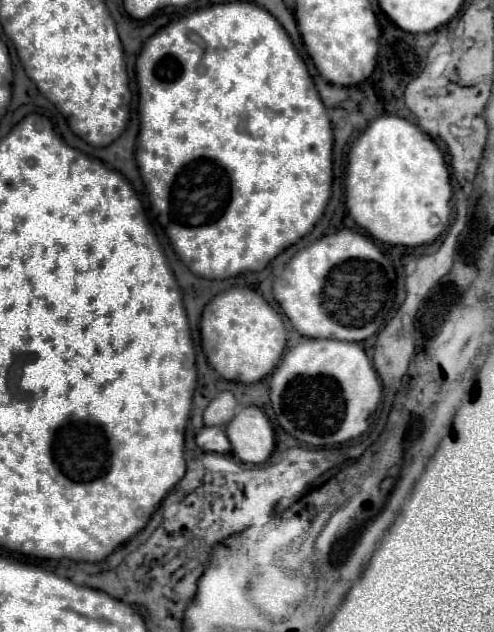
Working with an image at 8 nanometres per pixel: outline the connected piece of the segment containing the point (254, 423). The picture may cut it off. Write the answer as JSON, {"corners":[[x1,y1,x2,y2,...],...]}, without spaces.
{"corners":[[259,407,241,409,225,425,225,431,231,443,231,453,243,463,263,463,275,447,273,429]]}

